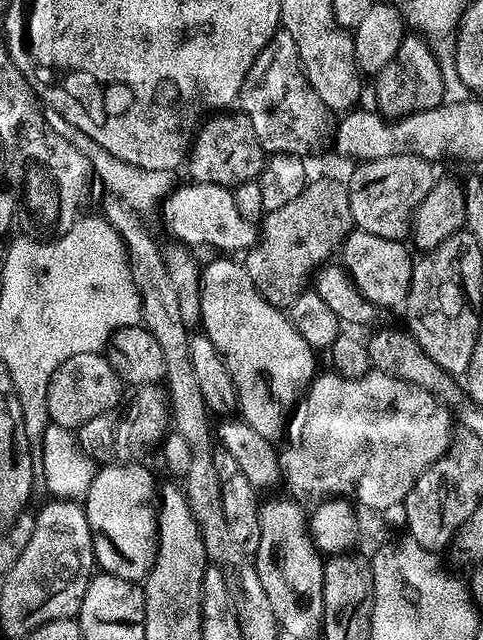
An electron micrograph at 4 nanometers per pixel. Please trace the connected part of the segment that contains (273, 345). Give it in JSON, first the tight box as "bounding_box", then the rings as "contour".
{"bounding_box":[200,255,317,439],"contour":[[[228,255],[217,258],[204,265],[200,275],[203,336],[214,343],[234,379],[242,419],[254,427],[254,431],[279,439],[292,408],[295,405],[297,408],[312,378],[317,376],[317,354],[310,343],[298,335],[291,316],[262,299],[243,263]]]}

